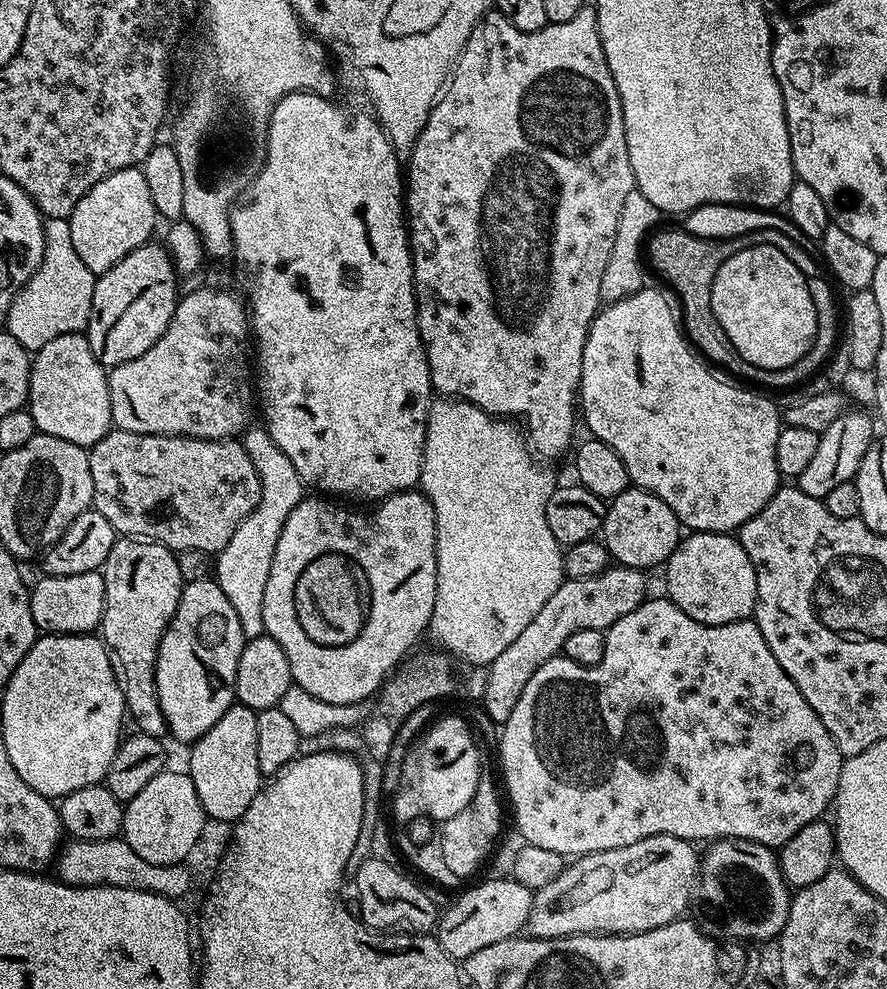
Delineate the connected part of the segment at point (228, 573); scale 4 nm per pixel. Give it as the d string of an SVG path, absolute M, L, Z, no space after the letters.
M251 425L244 430L240 441L259 474L260 497L258 506L244 519L242 526L234 530L234 538L230 538L215 557L214 579L222 594L230 598L230 606L234 606L234 614L238 614L245 637L251 638L265 635L262 594L266 594L266 578L270 578L270 562L274 562L274 546L278 546L278 534L282 534L282 526L286 526L286 518L290 518L294 506L305 500L306 486L290 458L282 453L265 427Z

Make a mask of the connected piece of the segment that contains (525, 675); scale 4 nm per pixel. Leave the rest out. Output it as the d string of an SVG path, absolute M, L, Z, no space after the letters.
M609 566L602 575L594 578L565 579L564 583L558 586L558 590L550 594L550 602L546 602L546 606L542 606L538 614L534 614L534 622L530 622L530 626L526 626L526 630L522 630L522 634L518 634L518 638L514 638L514 642L510 642L510 646L506 646L506 650L502 650L502 654L498 654L498 658L494 658L494 662L487 665L488 677L482 707L496 726L504 725L510 718L510 714L514 714L514 706L518 706L518 698L522 698L522 690L526 690L526 682L534 678L534 670L538 670L538 666L553 660L555 656L561 655L566 638L570 638L570 634L578 630L604 632L614 622L618 622L618 618L626 618L626 614L630 614L639 604L644 603L649 595L648 580L644 576L647 575L638 568Z

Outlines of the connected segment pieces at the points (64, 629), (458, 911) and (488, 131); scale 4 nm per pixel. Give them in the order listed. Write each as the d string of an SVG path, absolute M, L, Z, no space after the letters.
M103 571L69 576L41 575L39 579L36 585L31 585L28 597L30 614L41 633L78 636L92 634L99 629L100 619L104 613Z
M511 878L476 884L466 889L445 912L443 909L434 935L448 956L462 962L470 954L482 950L482 946L494 946L494 942L517 935L528 923L533 895L533 889Z
M595 7L578 10L570 22L549 23L542 30L533 32L518 30L518 26L506 22L502 13L489 11L474 26L442 95L430 110L426 126L410 149L410 155L412 157L406 160L408 247L412 249L416 325L428 359L432 387L441 397L465 400L492 416L520 416L519 423L526 429L526 439L533 453L545 461L552 460L568 447L573 447L572 431L576 428L576 420L578 424L582 354L592 319L602 307L602 274L606 274L606 262L610 262L610 250L614 250L618 214L622 214L622 202L626 202L626 194L634 191L636 183L626 146L622 102L610 66L606 66Z

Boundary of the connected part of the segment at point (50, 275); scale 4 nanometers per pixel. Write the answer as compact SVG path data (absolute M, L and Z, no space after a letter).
M47 218L44 221L44 260L38 270L14 298L8 311L6 331L27 349L33 347L32 340L45 344L54 342L62 334L84 332L92 316L92 299L97 273L91 272L78 258L74 242L70 238L70 226L62 218Z

